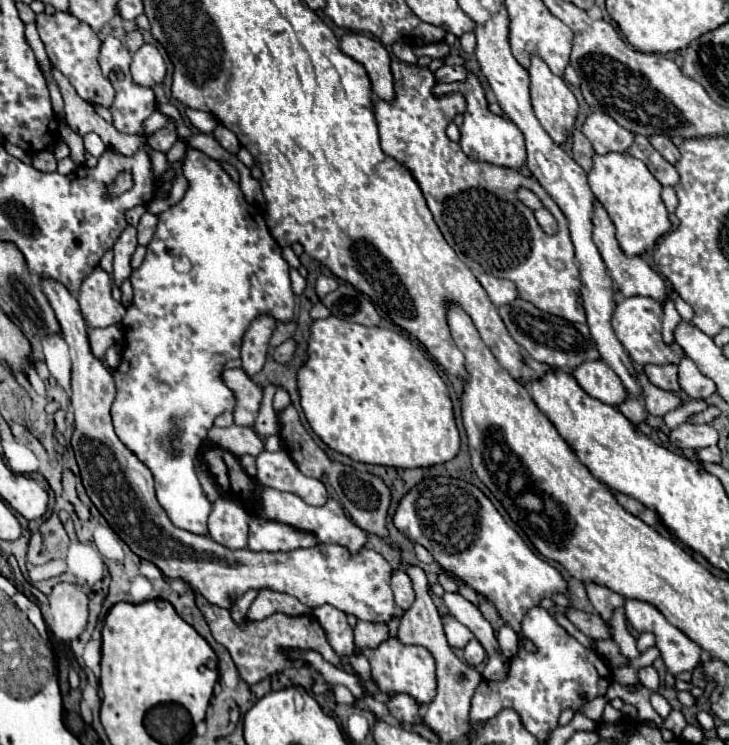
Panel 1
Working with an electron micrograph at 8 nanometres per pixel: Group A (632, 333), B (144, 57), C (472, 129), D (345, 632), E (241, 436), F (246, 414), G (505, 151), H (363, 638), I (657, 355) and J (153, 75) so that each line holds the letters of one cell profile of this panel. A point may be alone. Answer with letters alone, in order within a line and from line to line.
A I
B J
C G
D
E
F
H

